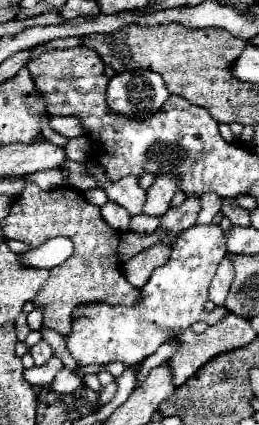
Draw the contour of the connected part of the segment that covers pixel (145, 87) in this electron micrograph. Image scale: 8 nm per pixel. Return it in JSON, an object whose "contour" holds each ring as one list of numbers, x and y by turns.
{"contour":[[124,71,110,79,106,97,112,113,144,121,164,107,170,91,154,71]]}

